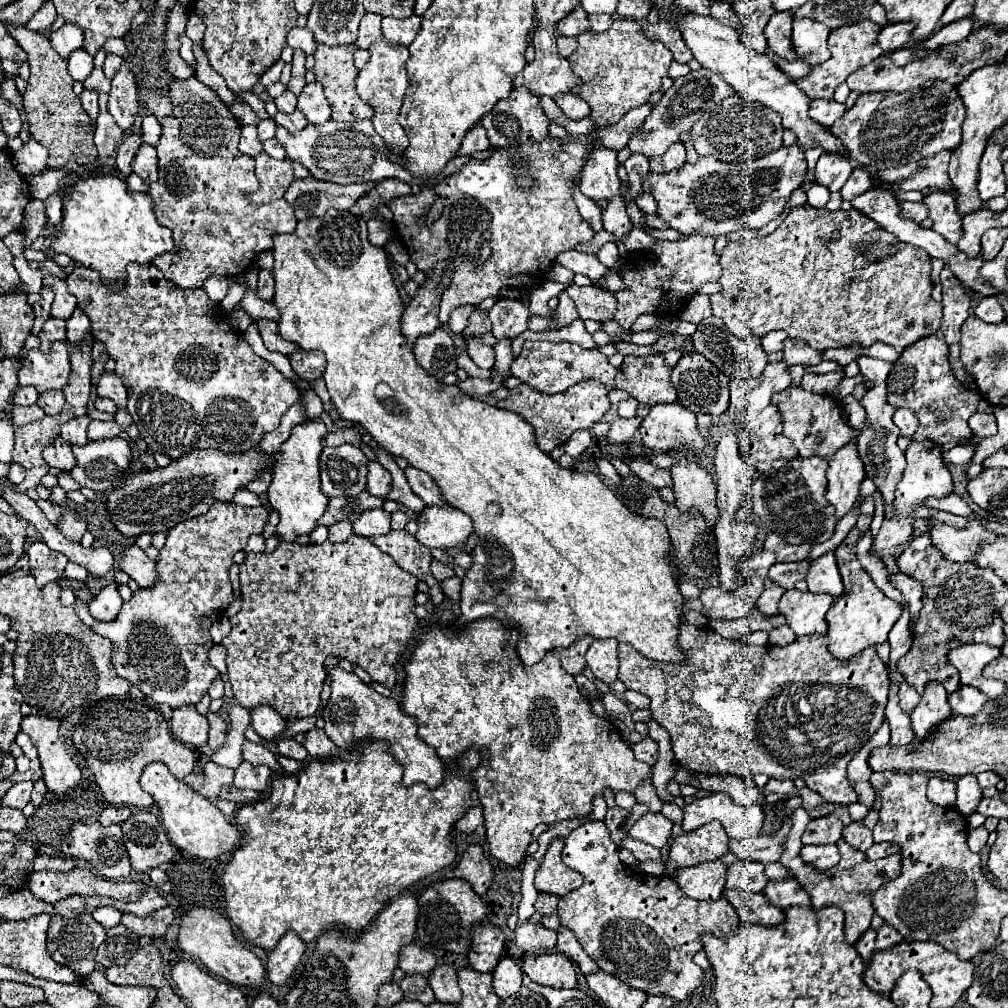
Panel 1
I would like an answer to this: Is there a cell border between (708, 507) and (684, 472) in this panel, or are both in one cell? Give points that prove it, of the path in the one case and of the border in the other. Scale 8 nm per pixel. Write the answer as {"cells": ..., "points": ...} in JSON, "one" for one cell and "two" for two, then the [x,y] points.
{"cells":"one","points":[[696,489]]}

